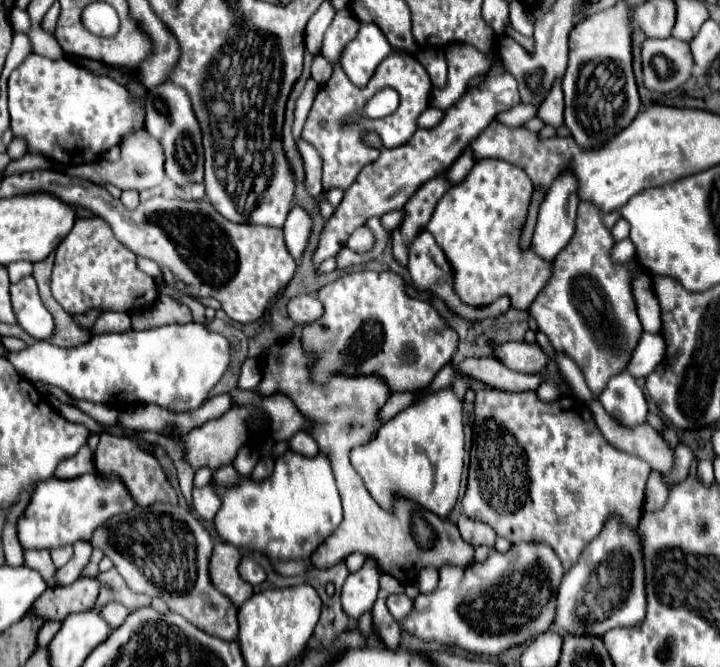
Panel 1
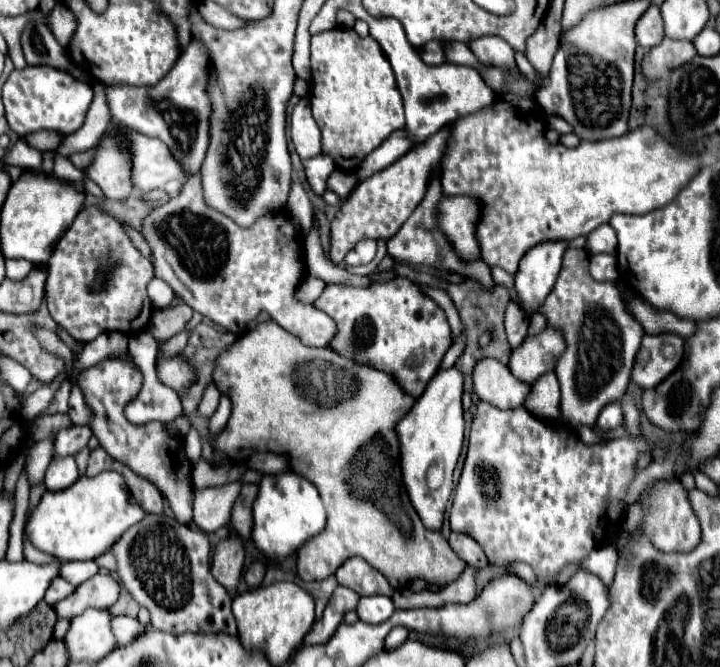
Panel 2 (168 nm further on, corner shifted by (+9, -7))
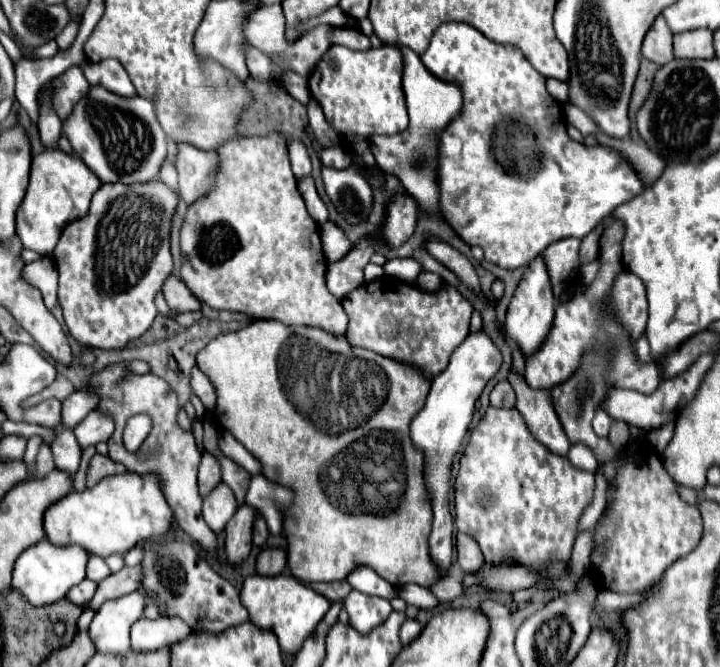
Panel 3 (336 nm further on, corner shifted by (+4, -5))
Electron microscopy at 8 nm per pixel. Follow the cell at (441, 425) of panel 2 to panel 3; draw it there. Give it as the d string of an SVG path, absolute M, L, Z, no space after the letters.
M483 329L469 333L467 339L453 351L447 369L433 379L431 391L427 395L427 403L411 423L411 439L425 453L425 479L427 479L427 491L431 493L433 499L433 515L435 515L433 531L429 535L429 553L441 577L447 575L453 559L453 519L449 513L451 463L469 429L475 411L475 401L479 399L487 381L499 371L501 361L503 361L501 351Z

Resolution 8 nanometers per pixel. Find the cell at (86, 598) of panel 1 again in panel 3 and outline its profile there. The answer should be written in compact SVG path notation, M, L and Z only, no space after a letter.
M141 565L123 567L119 573L111 573L107 579L103 579L99 583L99 589L97 589L95 597L91 599L89 607L99 609L105 601L127 595L127 593L139 589L141 585L143 585L143 567Z

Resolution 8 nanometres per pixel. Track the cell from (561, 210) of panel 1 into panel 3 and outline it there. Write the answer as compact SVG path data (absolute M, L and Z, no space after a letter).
M537 257L529 263L529 267L527 267L527 271L525 271L511 303L509 303L509 307L507 307L505 333L515 341L515 345L519 347L523 357L527 359L547 339L547 333L553 325L553 317L555 317L555 297L553 297L553 291L551 291L551 283L549 283L545 263L543 263L541 257Z

